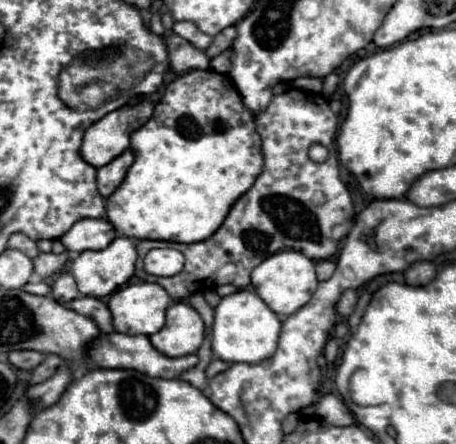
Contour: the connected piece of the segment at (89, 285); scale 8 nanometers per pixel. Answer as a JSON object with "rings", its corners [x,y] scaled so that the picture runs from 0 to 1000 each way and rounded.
{"rings":[[[259,532],[237,559],[228,563],[189,563],[180,568],[167,586],[158,586],[158,622],[167,631],[167,644],[180,662],[189,667],[206,667],[206,671],[228,671],[237,662],[246,662],[254,649],[263,649],[268,640],[276,640],[289,617],[294,617],[294,595],[298,595],[298,554],[294,541]]]}

